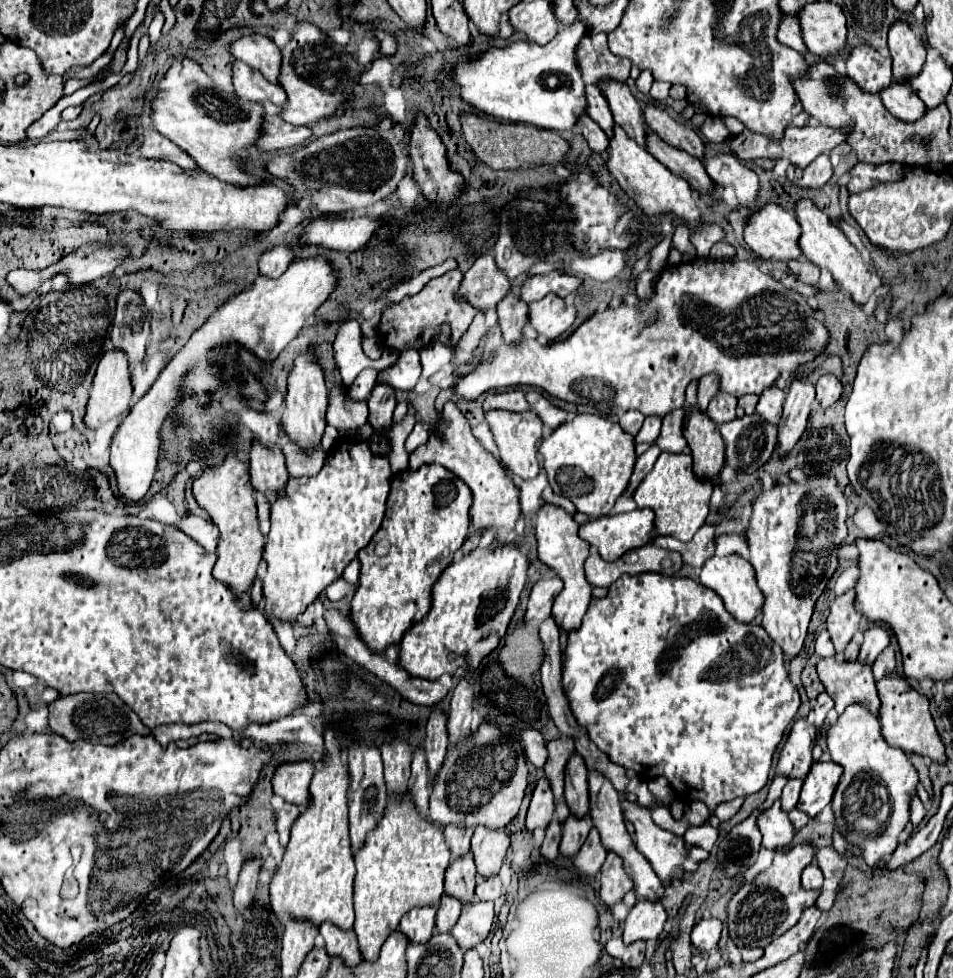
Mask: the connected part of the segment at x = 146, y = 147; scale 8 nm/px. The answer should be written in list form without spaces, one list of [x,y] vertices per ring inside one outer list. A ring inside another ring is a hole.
[[[148,129],[144,131],[144,143],[140,145],[138,153],[146,159],[164,159],[164,161],[172,161],[176,165],[180,165],[182,169],[198,169],[194,165],[194,161],[190,161],[190,157],[186,157],[186,153],[182,153],[182,149],[178,149],[170,139],[162,137],[158,131]]]

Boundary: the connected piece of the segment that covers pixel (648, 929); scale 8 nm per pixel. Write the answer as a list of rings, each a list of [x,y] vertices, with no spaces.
[[[638,899],[630,915],[626,917],[624,923],[624,941],[632,943],[638,939],[658,939],[658,935],[664,929],[668,915],[666,909],[660,901],[650,901],[650,899]]]

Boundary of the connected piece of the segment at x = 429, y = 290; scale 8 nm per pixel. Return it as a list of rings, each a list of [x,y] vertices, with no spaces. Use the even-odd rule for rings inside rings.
[[[458,269],[448,271],[446,277],[436,277],[432,279],[418,295],[406,297],[402,303],[392,305],[384,311],[380,327],[378,327],[378,337],[384,345],[396,349],[396,351],[404,351],[404,349],[422,349],[424,345],[430,343],[430,337],[434,337],[438,333],[438,327],[442,323],[450,323],[452,327],[452,339],[460,339],[466,329],[470,327],[474,315],[478,313],[478,309],[474,309],[468,303],[460,303],[454,299],[454,291],[460,287],[462,281],[462,273]]]

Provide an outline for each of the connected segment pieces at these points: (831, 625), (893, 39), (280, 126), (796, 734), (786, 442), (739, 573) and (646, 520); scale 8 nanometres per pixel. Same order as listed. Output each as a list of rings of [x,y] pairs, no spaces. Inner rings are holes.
[[[846,591],[844,595],[836,597],[830,605],[828,615],[828,633],[832,637],[832,643],[836,647],[836,655],[840,657],[844,647],[850,643],[852,635],[858,631],[862,615],[854,609],[854,591]]]
[[[898,19],[890,25],[888,31],[888,49],[894,65],[894,79],[906,81],[908,75],[918,73],[926,61],[926,47],[914,29]]]
[[[264,115],[264,125],[254,147],[262,151],[280,151],[290,147],[300,147],[312,137],[310,127],[298,127],[282,121],[278,115]]]
[[[798,719],[792,725],[788,741],[780,753],[776,771],[792,777],[806,777],[812,767],[812,747],[816,741],[816,725],[808,719]]]
[[[794,379],[790,383],[790,391],[784,403],[784,415],[778,423],[778,449],[782,455],[786,455],[802,437],[814,397],[816,391],[810,381]]]
[[[714,555],[714,557],[710,557],[700,571],[700,581],[702,581],[702,585],[706,585],[708,589],[714,589],[722,597],[724,607],[734,617],[738,617],[738,621],[750,623],[756,619],[758,609],[762,607],[762,593],[756,585],[754,567],[744,557],[740,557],[740,555],[726,555],[726,557]]]
[[[636,509],[630,513],[598,517],[582,523],[578,535],[598,547],[602,559],[618,561],[624,553],[644,547],[654,539],[654,511]]]

